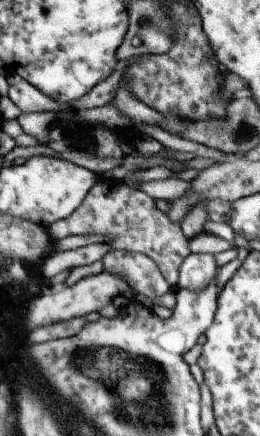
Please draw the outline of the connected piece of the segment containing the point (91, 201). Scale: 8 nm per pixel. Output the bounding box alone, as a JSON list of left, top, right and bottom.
[44,178,190,290]

